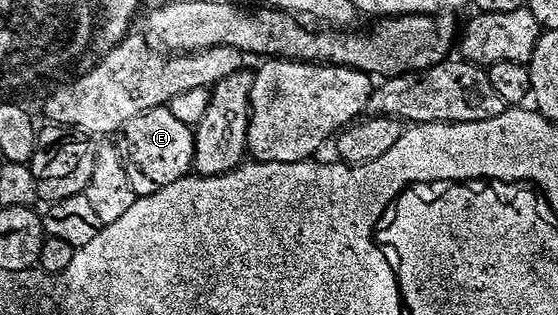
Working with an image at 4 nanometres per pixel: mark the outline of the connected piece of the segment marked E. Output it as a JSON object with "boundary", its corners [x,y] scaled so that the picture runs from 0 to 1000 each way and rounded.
{"boundary":[[[303,337],[276,340],[233,378],[233,543],[229,549],[246,622],[276,613],[308,575],[324,568],[346,533],[346,406],[330,390],[324,368]]]}

